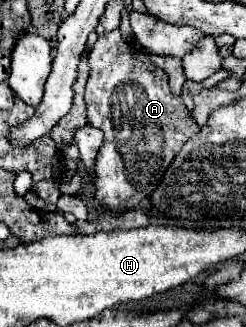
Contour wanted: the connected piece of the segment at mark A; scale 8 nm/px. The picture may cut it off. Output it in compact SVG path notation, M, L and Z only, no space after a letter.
M119 28L99 36L89 52L89 80L85 88L85 104L87 122L105 132L105 142L95 162L95 198L99 204L107 206L113 212L131 210L145 196L149 196L161 182L175 154L195 132L199 132L197 122L187 116L183 100L171 94L167 72L153 64L141 46L127 42L121 36Z

